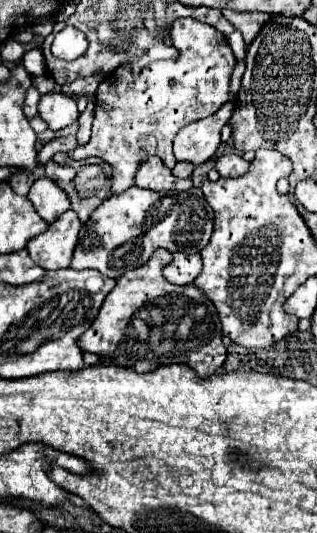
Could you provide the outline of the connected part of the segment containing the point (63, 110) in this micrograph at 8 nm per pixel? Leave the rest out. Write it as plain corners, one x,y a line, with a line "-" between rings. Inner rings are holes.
62,93
42,95
38,103
38,111
40,111
40,117
48,123
48,129
52,131
60,131
78,121
76,101

